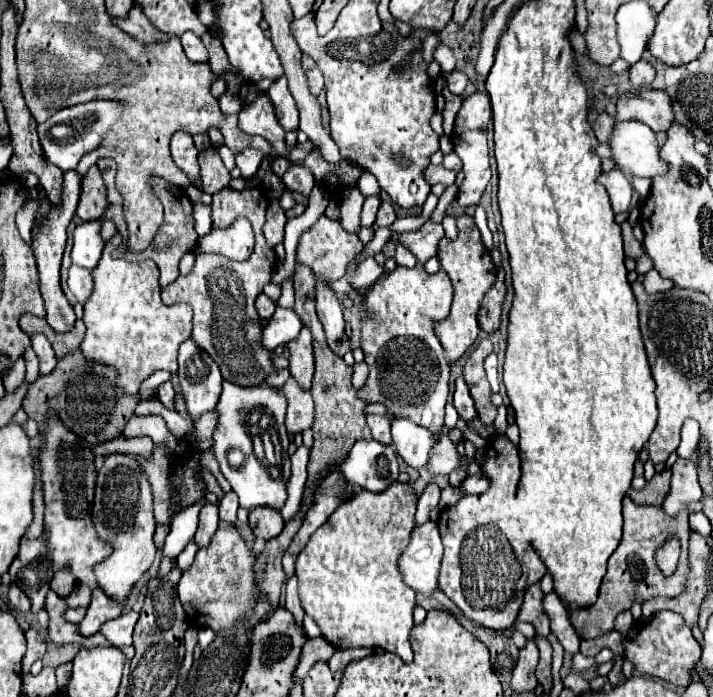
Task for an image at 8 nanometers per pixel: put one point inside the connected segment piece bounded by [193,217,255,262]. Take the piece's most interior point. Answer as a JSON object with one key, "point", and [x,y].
{"point":[237,242]}

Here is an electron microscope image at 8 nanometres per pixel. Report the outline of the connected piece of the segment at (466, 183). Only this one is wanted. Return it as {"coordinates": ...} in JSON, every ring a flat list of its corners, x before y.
{"coordinates":[[473,93,471,97,465,97,461,103,461,109,455,115,453,127,453,145,455,145,455,153,461,157,463,161,463,183,459,185,457,191,457,205,461,207,471,207,477,205,489,179,491,179,491,171,489,171,489,151,487,151,487,123,491,119,491,103,489,97,483,93]]}

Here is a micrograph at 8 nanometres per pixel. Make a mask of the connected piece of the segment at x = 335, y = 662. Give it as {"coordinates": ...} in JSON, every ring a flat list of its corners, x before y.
{"coordinates":[[337,649,333,653,333,657,329,659,329,667,333,671,339,671,339,669,345,669,351,661,355,661,359,657,367,657,371,653,373,653,371,649]]}

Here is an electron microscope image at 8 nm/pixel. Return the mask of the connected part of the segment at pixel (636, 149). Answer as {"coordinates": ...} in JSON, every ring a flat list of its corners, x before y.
{"coordinates":[[639,121,615,123,609,143,615,169,631,171,635,177,655,177,667,171,659,159,659,145,655,133]]}

